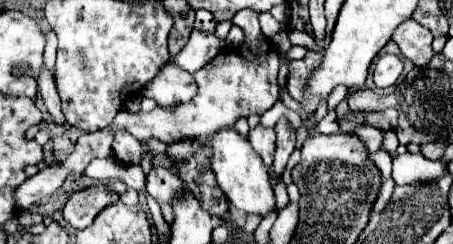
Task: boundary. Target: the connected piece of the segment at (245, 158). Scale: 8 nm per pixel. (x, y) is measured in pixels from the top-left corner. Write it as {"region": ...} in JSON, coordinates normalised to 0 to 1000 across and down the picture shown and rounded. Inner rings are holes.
{"region":[[[490,533],[472,557],[472,574],[455,582],[455,598],[472,615],[468,697],[508,836],[517,836],[525,861],[539,861],[547,877],[570,877],[574,893],[587,893],[592,869],[609,861],[609,811],[592,721],[592,689],[578,672],[578,648],[561,623],[547,566],[530,557],[521,533]]]}

